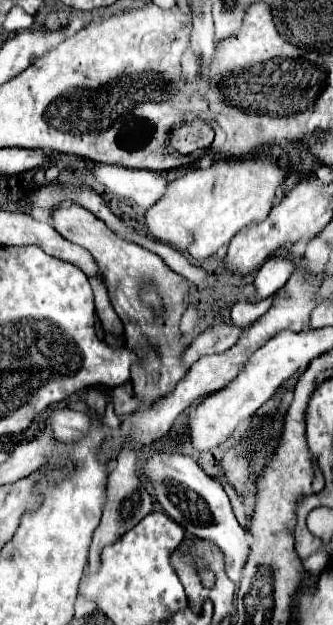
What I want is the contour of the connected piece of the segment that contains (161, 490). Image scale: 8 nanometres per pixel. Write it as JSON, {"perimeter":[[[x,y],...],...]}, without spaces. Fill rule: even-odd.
{"perimeter":[[[160,452],[150,456],[142,466],[142,476],[146,484],[154,484],[158,504],[174,522],[178,522],[188,534],[196,534],[196,538],[212,540],[224,552],[228,578],[232,582],[240,582],[250,546],[222,486],[210,478],[192,456],[180,452]]]}

